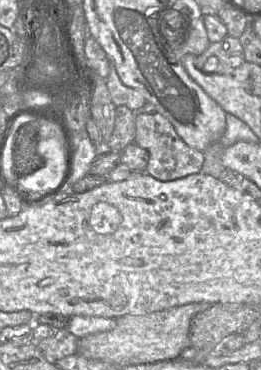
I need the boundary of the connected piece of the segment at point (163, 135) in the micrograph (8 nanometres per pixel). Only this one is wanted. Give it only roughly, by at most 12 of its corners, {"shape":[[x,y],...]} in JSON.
{"shape":[[136,112],[134,143],[147,174],[171,181],[200,173],[204,153],[160,113]]}

